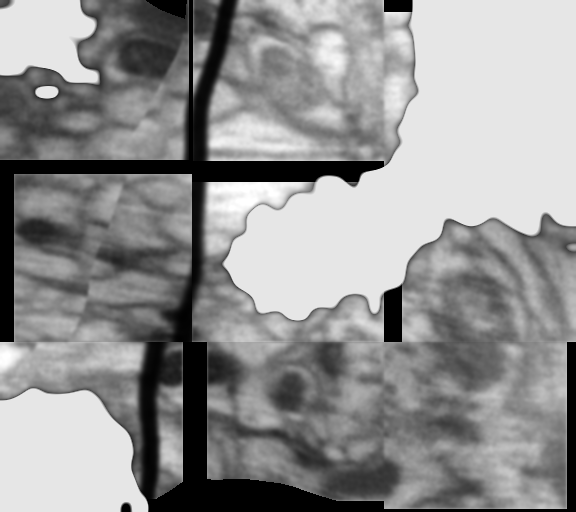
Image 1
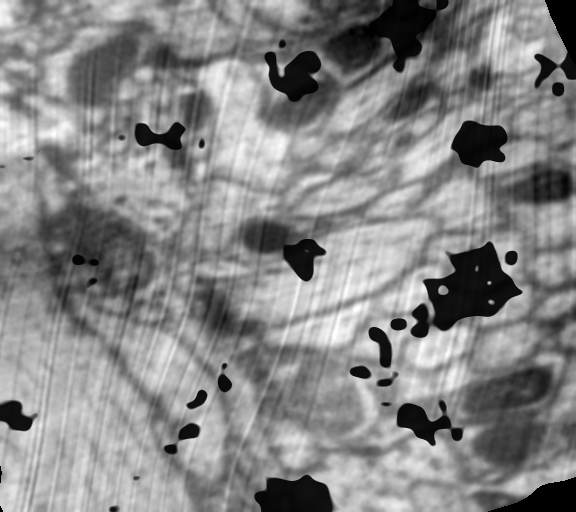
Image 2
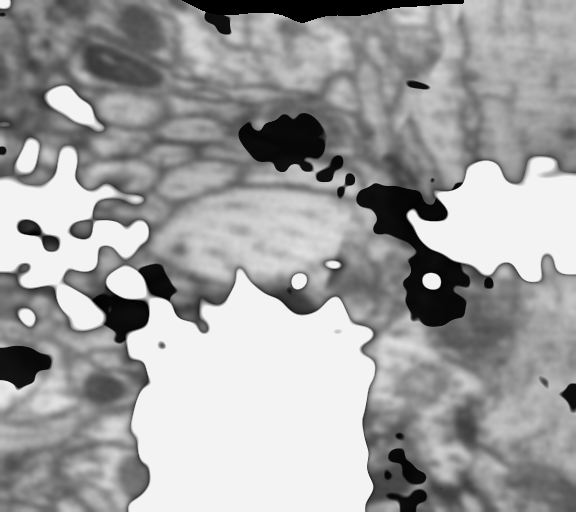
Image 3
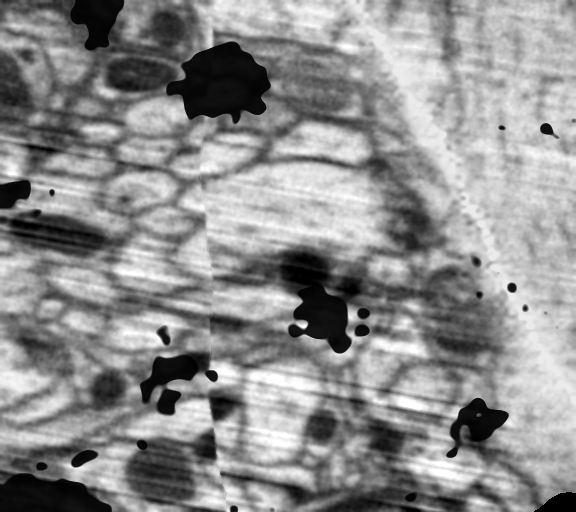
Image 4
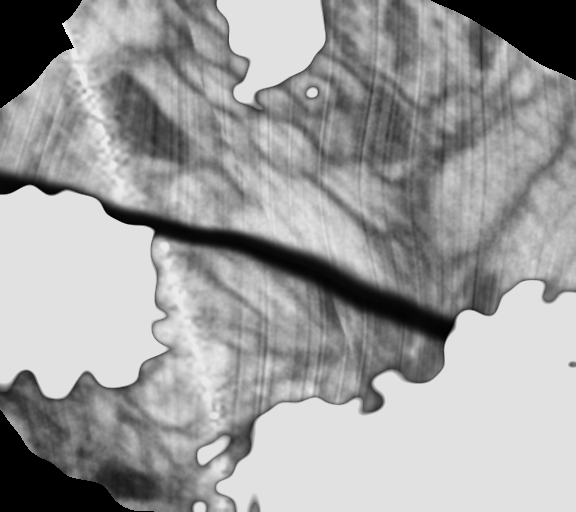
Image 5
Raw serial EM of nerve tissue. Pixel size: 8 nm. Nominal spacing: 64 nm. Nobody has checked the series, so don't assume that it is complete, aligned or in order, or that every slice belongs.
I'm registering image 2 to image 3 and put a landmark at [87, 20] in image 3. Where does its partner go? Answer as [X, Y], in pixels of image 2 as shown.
[553, 417]

